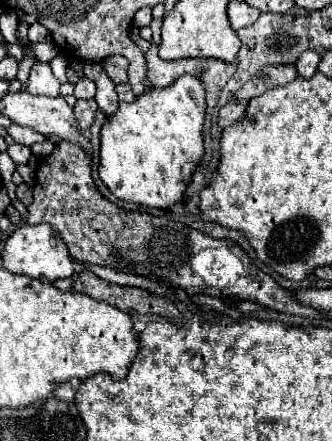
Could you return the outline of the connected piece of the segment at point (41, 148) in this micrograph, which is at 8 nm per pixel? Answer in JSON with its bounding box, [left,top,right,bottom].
[30,139,55,157]

